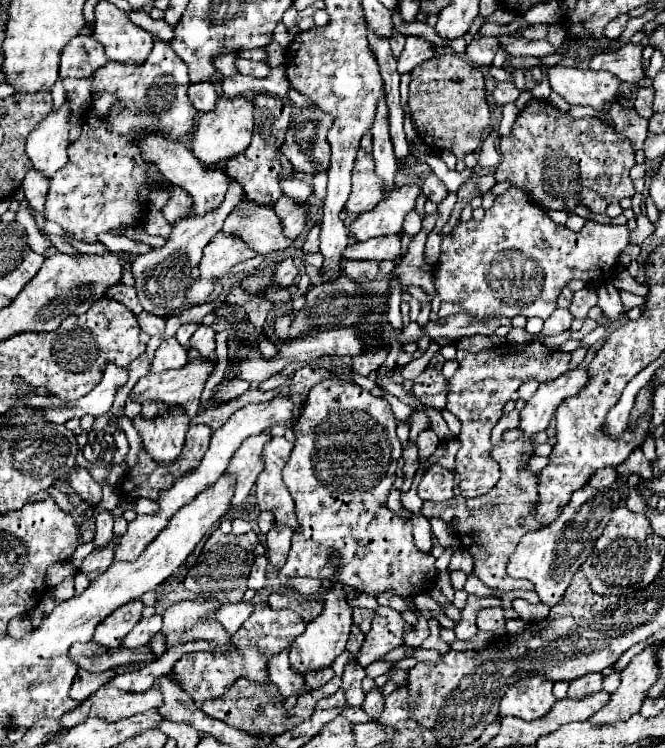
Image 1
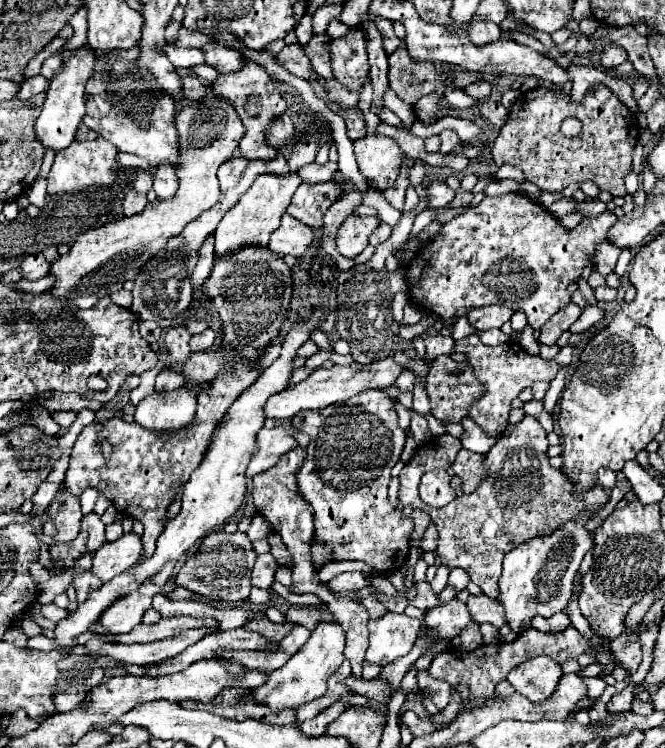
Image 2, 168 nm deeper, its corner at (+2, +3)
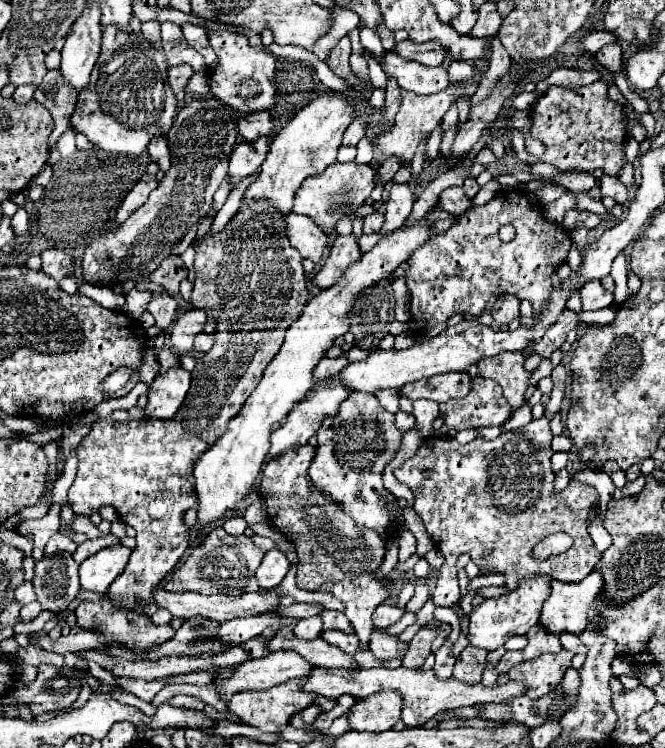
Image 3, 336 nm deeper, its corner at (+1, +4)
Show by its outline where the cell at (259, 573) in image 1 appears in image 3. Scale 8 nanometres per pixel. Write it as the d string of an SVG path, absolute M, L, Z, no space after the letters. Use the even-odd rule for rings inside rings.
M273 548L257 568L257 582L261 588L271 590L283 582L287 570L289 570L289 560L281 550Z

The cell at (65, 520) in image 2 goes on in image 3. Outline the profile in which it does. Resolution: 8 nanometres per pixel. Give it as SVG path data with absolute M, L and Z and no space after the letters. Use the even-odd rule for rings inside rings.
M57 532L57 534L51 536L51 540L47 542L43 554L45 554L45 556L47 556L47 554L53 554L53 552L55 552L55 554L57 554L57 552L69 552L69 554L73 554L75 548L77 548L77 544L75 544L71 538L67 538L67 536L63 536L61 532Z

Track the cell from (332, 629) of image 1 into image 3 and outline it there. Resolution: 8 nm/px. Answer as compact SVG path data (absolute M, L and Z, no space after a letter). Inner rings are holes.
M295 678L293 682L285 682L281 686L273 686L269 690L261 690L261 692L255 692L255 690L247 690L247 692L239 692L239 694L233 694L233 698L227 702L227 708L229 712L233 712L243 724L249 724L249 726L257 726L261 728L263 732L277 732L281 730L281 726L285 726L289 722L289 718L307 708L315 694L307 694L301 690L301 684L305 682L305 678Z

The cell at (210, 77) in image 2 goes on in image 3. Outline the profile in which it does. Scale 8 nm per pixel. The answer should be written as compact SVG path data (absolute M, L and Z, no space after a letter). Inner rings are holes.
M163 22L161 24L161 48L167 54L167 62L169 66L177 66L177 64L191 64L195 72L203 72L205 60L201 58L201 54L197 50L193 50L183 34L181 34L181 26L179 24L171 24L171 22Z

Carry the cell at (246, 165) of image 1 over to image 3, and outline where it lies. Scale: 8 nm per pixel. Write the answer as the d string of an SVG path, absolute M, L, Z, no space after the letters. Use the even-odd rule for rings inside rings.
M209 30L207 36L219 58L215 70L209 72L209 88L213 88L213 94L237 112L259 112L273 108L275 106L273 76L275 76L277 56L265 50L255 50L253 46L249 46L247 36L237 32Z

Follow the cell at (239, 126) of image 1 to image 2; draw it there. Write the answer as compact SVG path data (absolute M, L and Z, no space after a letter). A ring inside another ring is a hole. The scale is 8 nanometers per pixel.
M218 95L204 97L200 103L192 103L180 109L176 115L176 127L180 137L180 171L176 171L180 187L174 199L148 203L148 207L138 215L122 217L118 221L106 223L104 227L82 233L70 251L60 255L50 265L50 275L56 281L48 289L48 295L80 309L96 305L102 297L116 293L122 281L134 281L140 267L150 257L154 257L172 235L178 235L188 221L216 205L220 199L216 171L224 161L234 157L244 135L244 125L240 123L236 109L232 103L228 103L228 99L218 99Z

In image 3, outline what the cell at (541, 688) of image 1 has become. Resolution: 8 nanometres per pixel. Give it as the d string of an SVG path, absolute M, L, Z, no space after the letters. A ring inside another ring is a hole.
M561 650L557 654L541 654L535 660L513 666L507 674L511 680L525 682L529 686L527 696L537 700L549 694L551 690L555 690L565 670L571 666L571 658L573 658L573 652L569 650Z

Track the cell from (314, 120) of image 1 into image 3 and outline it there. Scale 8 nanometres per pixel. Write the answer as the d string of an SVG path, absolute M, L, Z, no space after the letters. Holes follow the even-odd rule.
M257 112L257 114L239 114L237 126L241 136L247 142L253 142L259 136L271 136L273 132L273 118L269 112Z

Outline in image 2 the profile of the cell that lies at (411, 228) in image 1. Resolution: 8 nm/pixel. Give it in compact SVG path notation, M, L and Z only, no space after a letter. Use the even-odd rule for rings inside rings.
M410 185L408 187L408 191L406 191L406 203L404 203L404 209L402 209L402 213L404 215L410 215L410 211L414 211L416 207L418 207L418 195L416 195L416 191L414 191L414 187Z

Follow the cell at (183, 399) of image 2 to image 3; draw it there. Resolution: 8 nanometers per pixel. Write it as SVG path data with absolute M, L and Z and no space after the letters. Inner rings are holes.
M173 366L165 374L159 374L153 386L149 388L149 402L145 406L145 416L151 418L175 416L185 400L189 384L191 374L181 366Z

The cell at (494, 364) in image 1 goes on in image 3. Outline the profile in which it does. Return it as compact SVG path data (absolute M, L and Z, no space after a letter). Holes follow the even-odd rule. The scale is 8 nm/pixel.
M501 352L493 358L481 360L479 372L485 378L493 378L501 384L507 402L517 410L523 404L523 394L529 388L531 374L523 368L523 354L521 352Z

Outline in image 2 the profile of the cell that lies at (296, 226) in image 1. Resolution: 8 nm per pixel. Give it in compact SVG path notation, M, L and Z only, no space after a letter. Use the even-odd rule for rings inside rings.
M332 179L328 183L318 183L318 185L302 183L296 189L296 195L292 197L292 203L288 205L286 213L306 223L308 227L318 229L322 225L322 215L336 201L342 189L344 187L338 183L338 179Z

